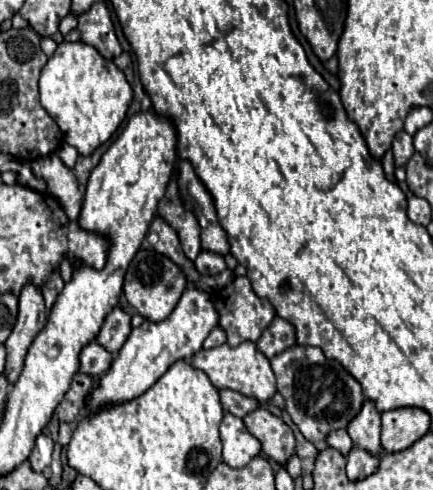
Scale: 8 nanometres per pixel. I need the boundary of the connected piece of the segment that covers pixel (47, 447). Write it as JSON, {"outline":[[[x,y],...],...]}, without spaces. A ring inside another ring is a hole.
{"outline":[[[41,434],[35,442],[35,448],[29,456],[29,462],[31,462],[31,468],[35,472],[47,472],[49,464],[51,464],[51,454],[53,454],[53,440],[45,434]]]}

